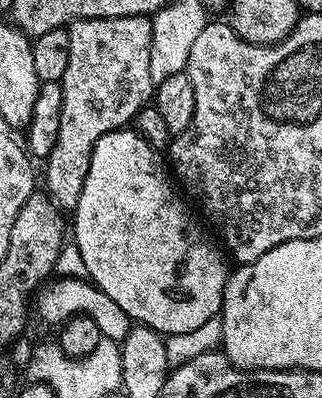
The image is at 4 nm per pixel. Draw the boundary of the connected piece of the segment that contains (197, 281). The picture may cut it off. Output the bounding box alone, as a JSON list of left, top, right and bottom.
[36,128,230,342]

